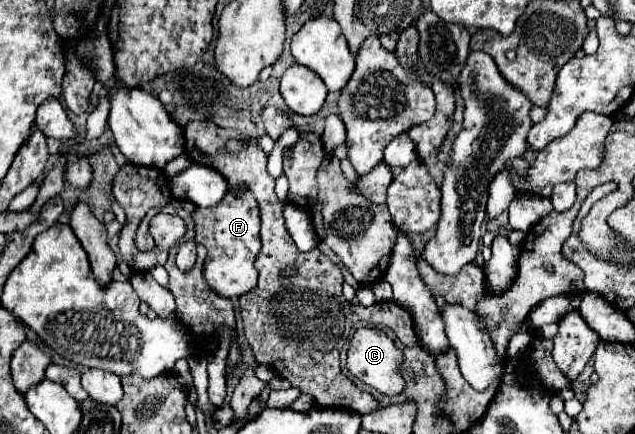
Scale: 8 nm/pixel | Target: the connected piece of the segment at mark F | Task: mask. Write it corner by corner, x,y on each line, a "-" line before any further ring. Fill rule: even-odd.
245,188
235,192
227,190
225,198
211,208
195,208
195,240
207,248
207,260
203,268
203,278
209,288
225,298
235,298
245,292
251,292
257,286
257,270
253,268
255,256
259,254
259,208
257,200

